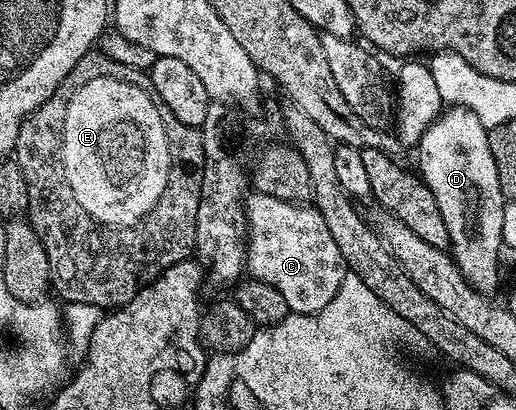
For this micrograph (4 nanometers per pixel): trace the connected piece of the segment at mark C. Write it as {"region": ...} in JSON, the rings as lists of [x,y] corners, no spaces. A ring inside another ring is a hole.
{"region":[[[256,192],[246,199],[245,211],[246,273],[254,281],[277,288],[296,314],[325,308],[341,288],[345,263],[321,212],[311,204],[286,202]]]}

